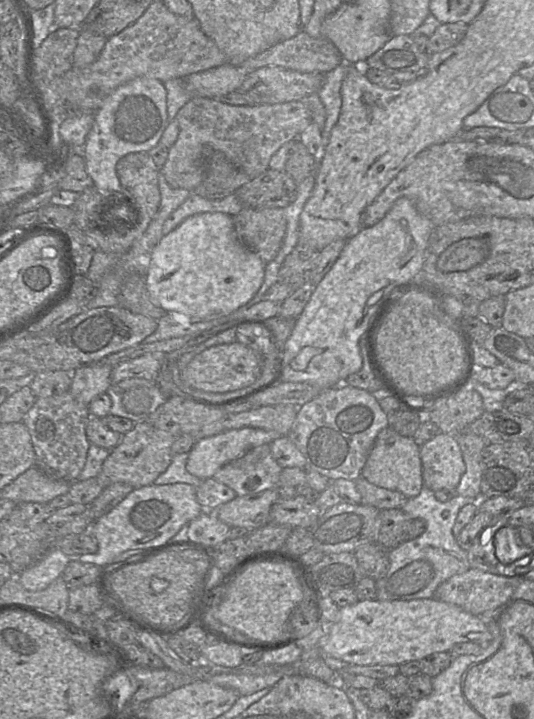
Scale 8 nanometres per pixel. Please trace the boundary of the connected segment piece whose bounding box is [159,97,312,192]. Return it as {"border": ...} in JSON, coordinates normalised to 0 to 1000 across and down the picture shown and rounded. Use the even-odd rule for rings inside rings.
{"border":[[[361,135],[331,156],[328,166],[335,172],[335,188],[298,239],[320,260],[360,267],[376,255],[384,239],[380,202],[390,200],[416,211],[444,235],[474,249],[504,235],[507,218],[528,202],[560,191],[582,171],[584,156],[566,140],[436,147],[404,138]]]}

